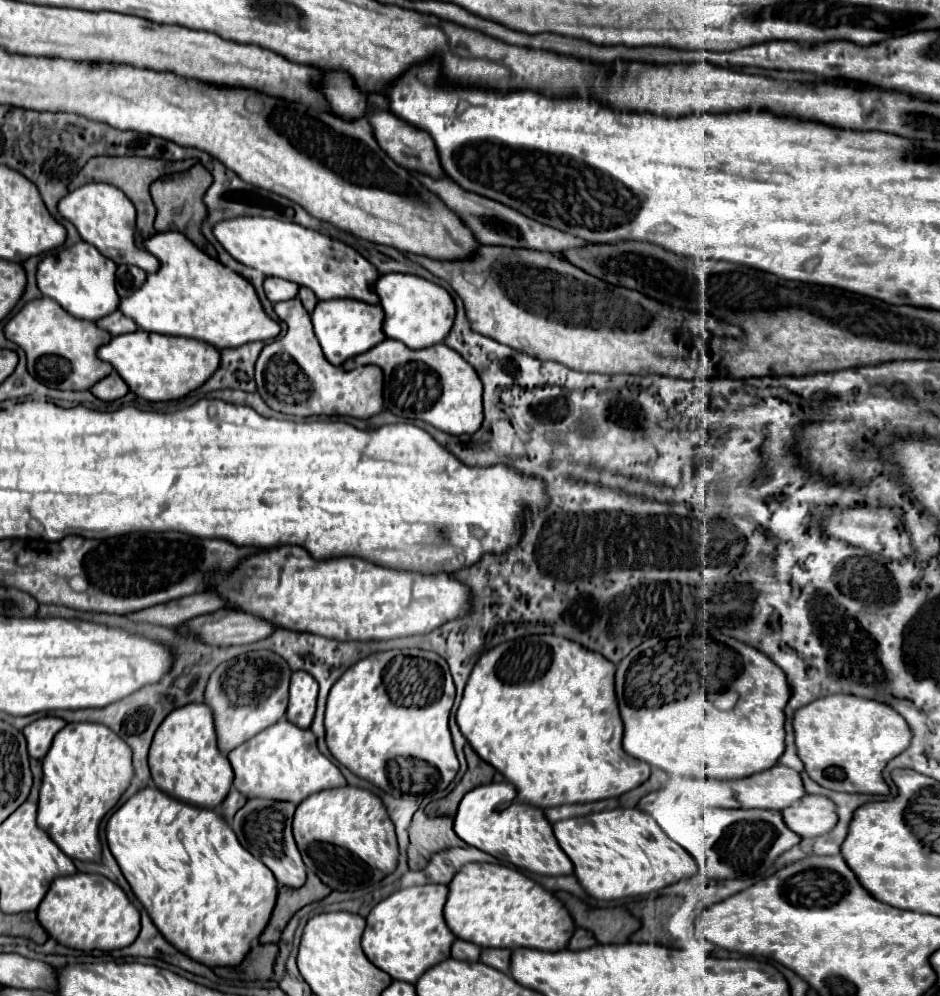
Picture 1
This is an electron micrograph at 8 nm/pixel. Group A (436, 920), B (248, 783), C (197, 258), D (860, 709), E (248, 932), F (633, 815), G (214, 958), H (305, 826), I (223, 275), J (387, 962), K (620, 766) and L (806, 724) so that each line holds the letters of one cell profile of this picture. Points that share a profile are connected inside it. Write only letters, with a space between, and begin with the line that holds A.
A J
B
C I
D L
E G
F
H
K

